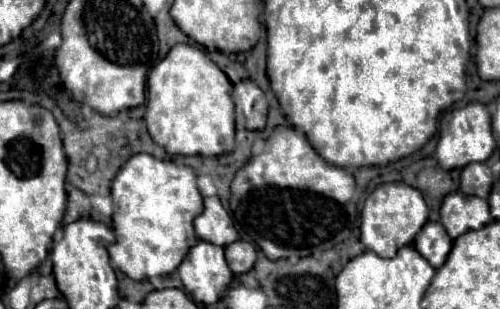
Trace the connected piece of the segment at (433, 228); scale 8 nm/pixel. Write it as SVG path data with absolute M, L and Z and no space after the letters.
M425 223L425 227L419 231L415 239L415 249L429 261L431 267L441 267L453 247L453 241L449 235L445 235L445 229L441 223Z

